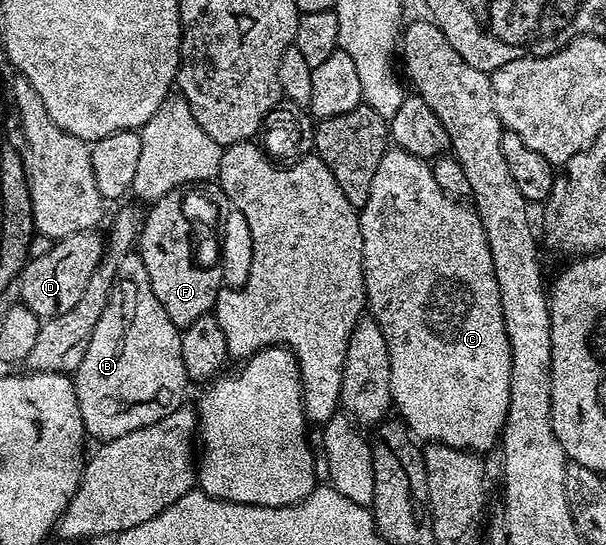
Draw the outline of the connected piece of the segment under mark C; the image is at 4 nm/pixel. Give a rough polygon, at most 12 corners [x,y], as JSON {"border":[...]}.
{"border":[[398,147],[358,210],[391,399],[486,454],[511,352],[474,208]]}

